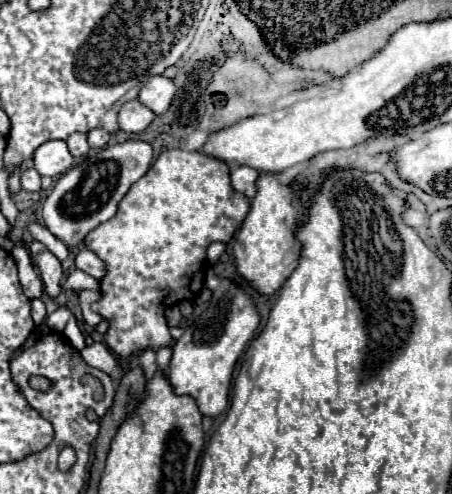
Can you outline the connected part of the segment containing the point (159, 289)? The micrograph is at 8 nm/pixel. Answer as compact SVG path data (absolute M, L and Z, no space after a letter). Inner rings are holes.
M163 151L147 175L131 185L117 215L85 239L87 249L107 265L101 301L93 305L93 311L109 323L105 341L117 357L125 359L135 351L149 347L157 351L173 343L163 311L201 291L207 247L215 241L229 243L249 207L249 199L231 187L227 165L205 153Z

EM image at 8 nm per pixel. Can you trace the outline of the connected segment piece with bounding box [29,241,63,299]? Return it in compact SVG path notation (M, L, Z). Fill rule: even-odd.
M31 241L29 245L29 253L31 253L31 259L35 261L35 265L39 267L39 275L41 275L41 281L43 281L43 287L45 287L45 293L49 297L57 297L59 291L61 291L61 263L55 255L51 255L47 251L47 247L39 241Z

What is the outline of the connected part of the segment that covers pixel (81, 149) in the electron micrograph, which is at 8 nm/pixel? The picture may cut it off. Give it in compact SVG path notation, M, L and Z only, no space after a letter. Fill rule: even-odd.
M73 133L69 139L67 139L67 145L69 145L69 151L73 157L83 157L87 155L89 151L89 143L87 143L87 135L85 133Z

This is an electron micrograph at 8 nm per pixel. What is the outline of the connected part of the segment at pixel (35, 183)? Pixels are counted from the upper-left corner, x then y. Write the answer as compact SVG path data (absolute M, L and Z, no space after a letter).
M27 169L21 175L21 189L25 191L39 191L41 189L41 175L35 169Z

